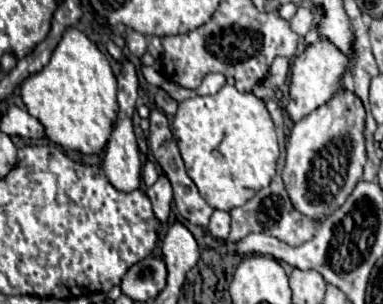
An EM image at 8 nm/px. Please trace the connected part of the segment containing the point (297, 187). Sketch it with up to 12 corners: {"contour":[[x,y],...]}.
{"contour":[[343,88],[293,124],[293,206],[325,220],[363,178],[365,108]]}

